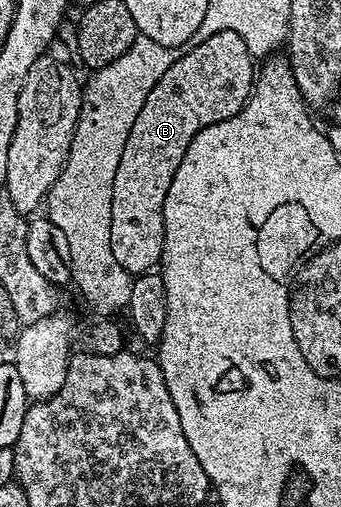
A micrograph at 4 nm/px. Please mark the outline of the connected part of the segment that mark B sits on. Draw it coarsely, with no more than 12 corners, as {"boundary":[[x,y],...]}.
{"boundary":[[238,33],[189,46],[134,120],[110,205],[133,277],[164,258],[166,193],[190,141],[246,105]]}

